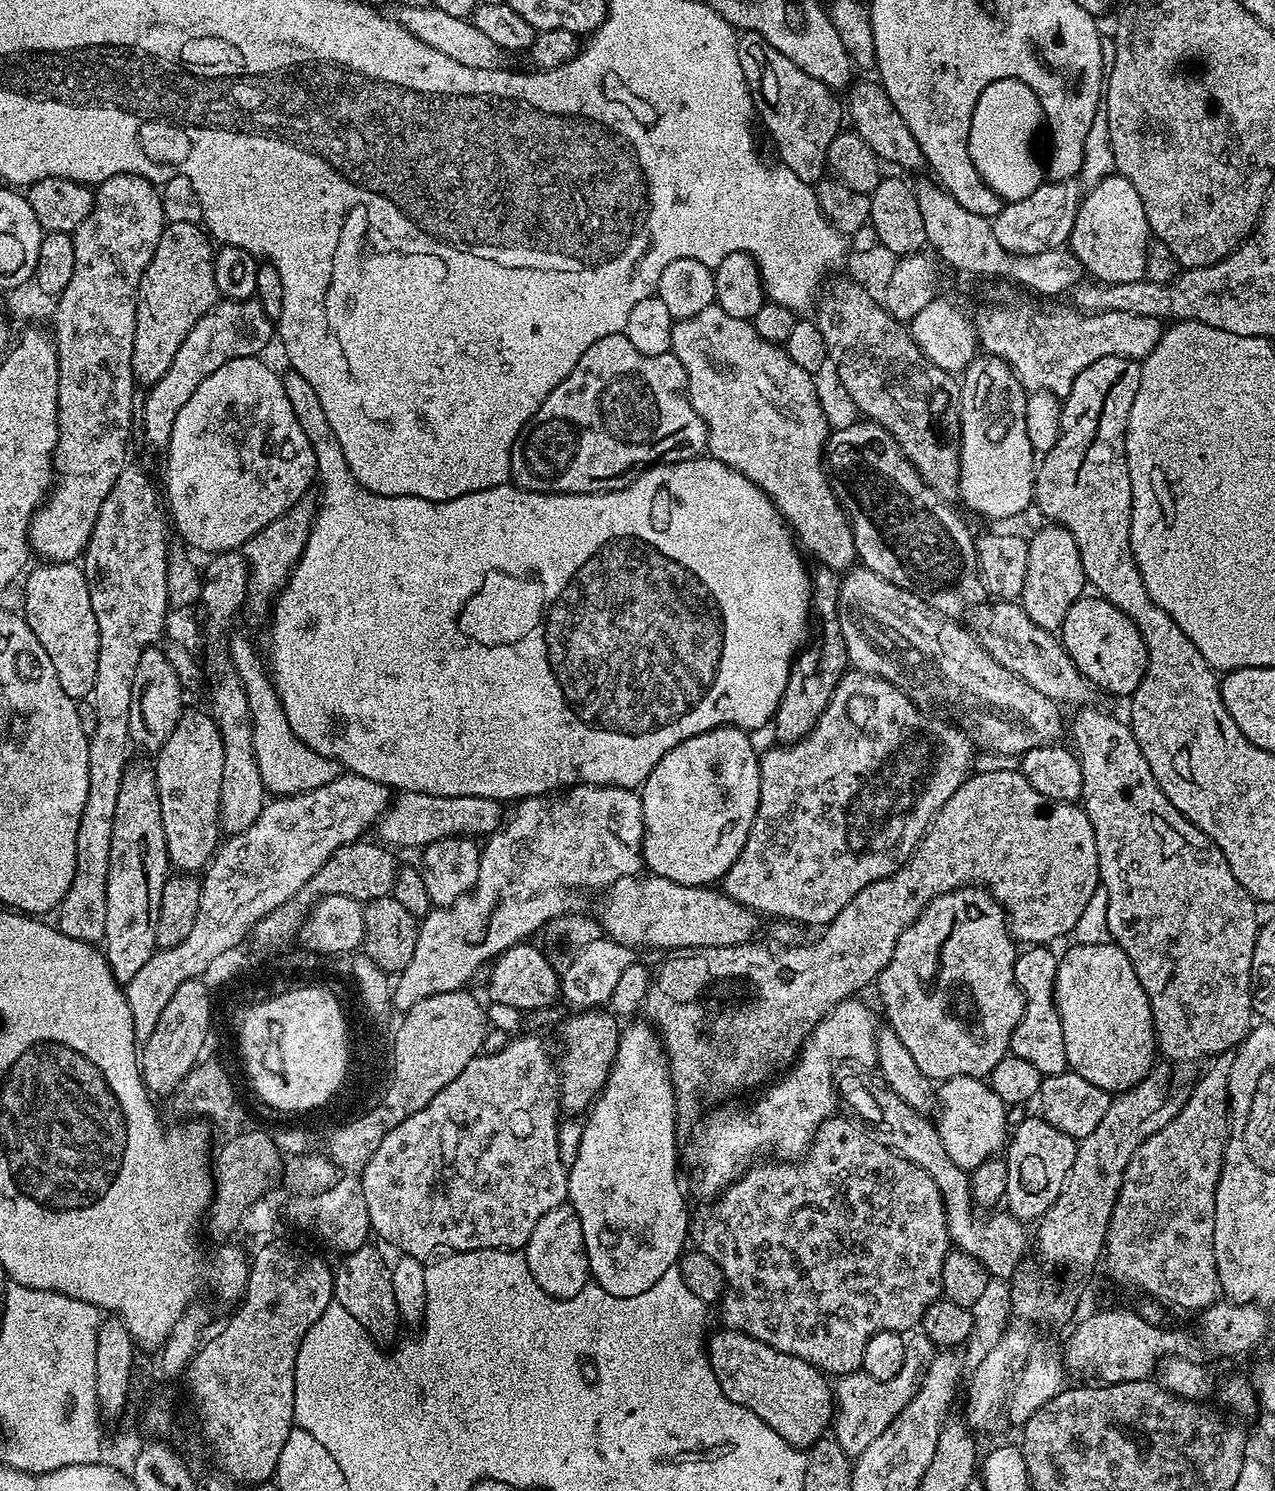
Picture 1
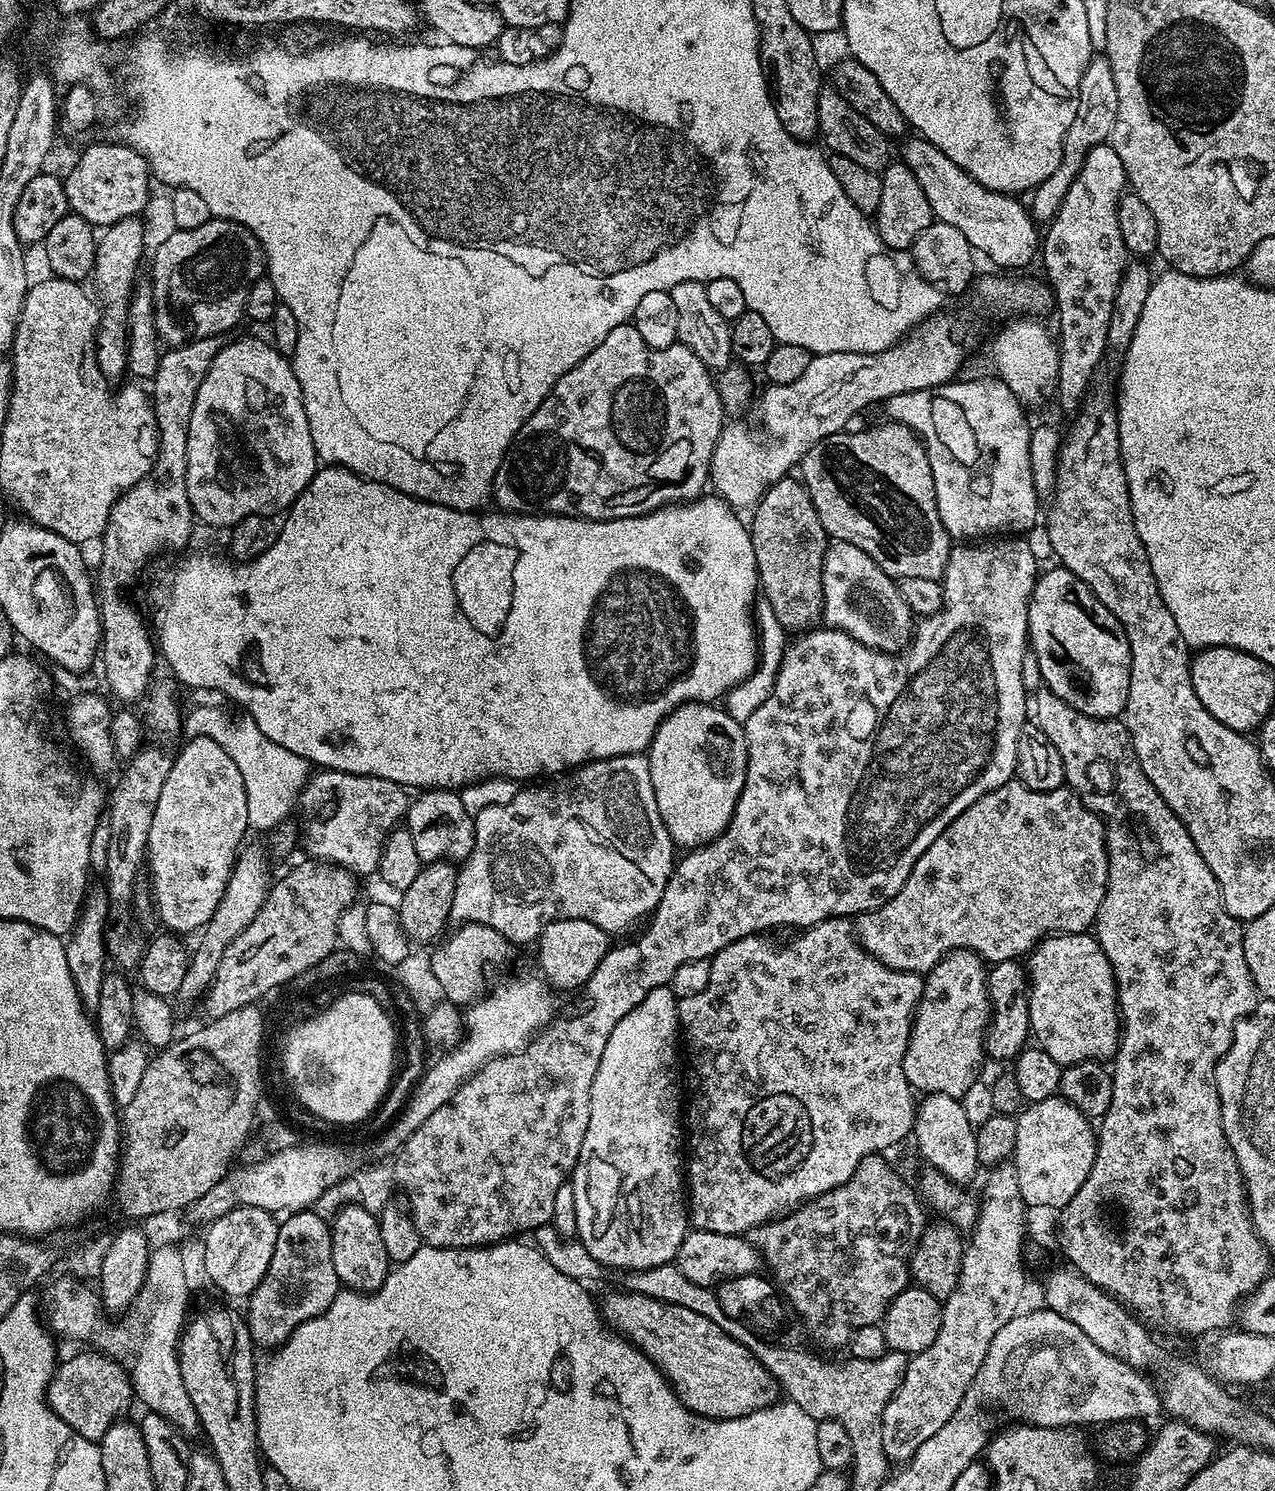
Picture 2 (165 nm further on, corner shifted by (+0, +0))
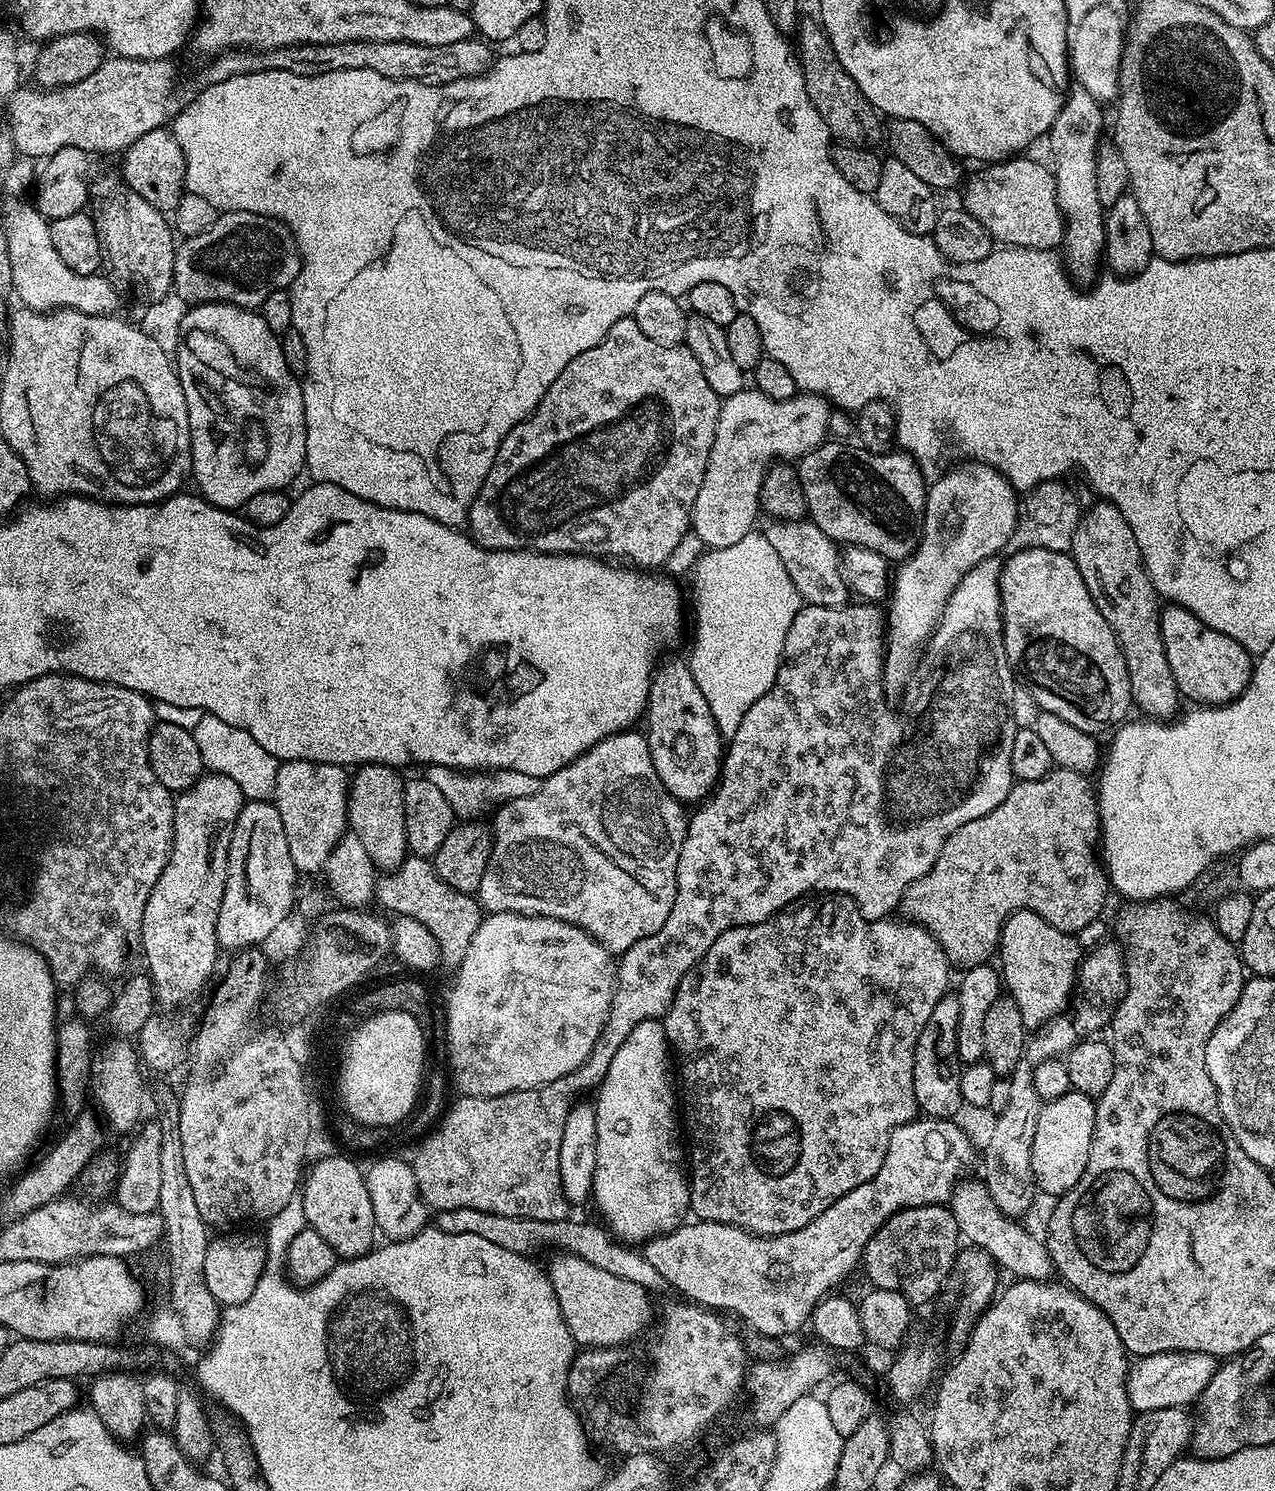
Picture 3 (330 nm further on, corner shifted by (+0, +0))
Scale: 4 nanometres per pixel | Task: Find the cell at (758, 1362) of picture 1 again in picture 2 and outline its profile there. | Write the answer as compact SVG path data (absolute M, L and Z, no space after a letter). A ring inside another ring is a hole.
M615 1291L598 1304L605 1325L654 1362L691 1412L714 1420L733 1420L777 1403L778 1385L770 1370L710 1318L637 1292Z

